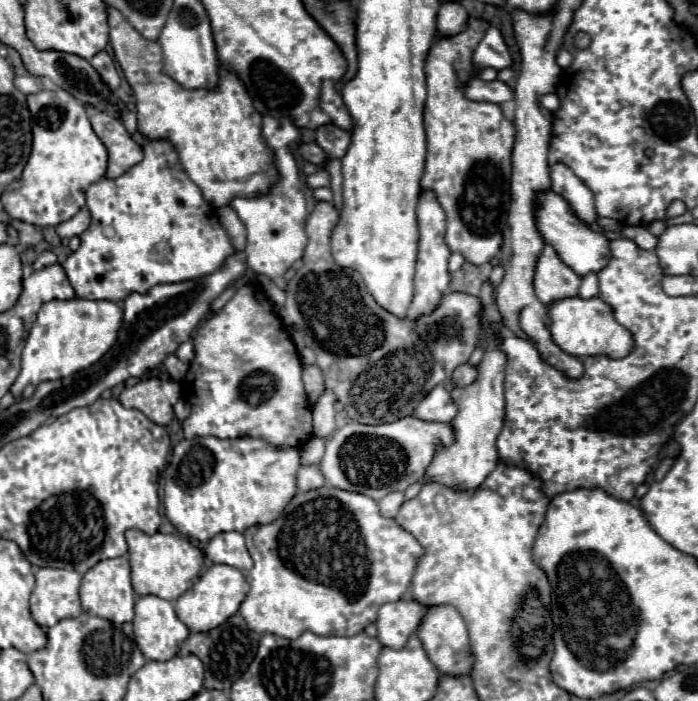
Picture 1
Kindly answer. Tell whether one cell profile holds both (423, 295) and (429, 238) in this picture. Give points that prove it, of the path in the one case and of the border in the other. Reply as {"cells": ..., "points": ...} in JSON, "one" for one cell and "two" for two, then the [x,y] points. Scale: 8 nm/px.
{"cells":"one","points":[[435,265]]}

